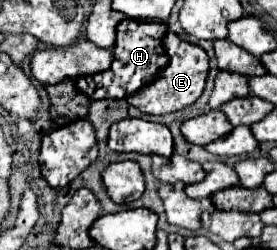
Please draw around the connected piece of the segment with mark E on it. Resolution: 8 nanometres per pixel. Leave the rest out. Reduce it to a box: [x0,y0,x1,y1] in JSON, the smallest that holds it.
[126,32,208,114]

